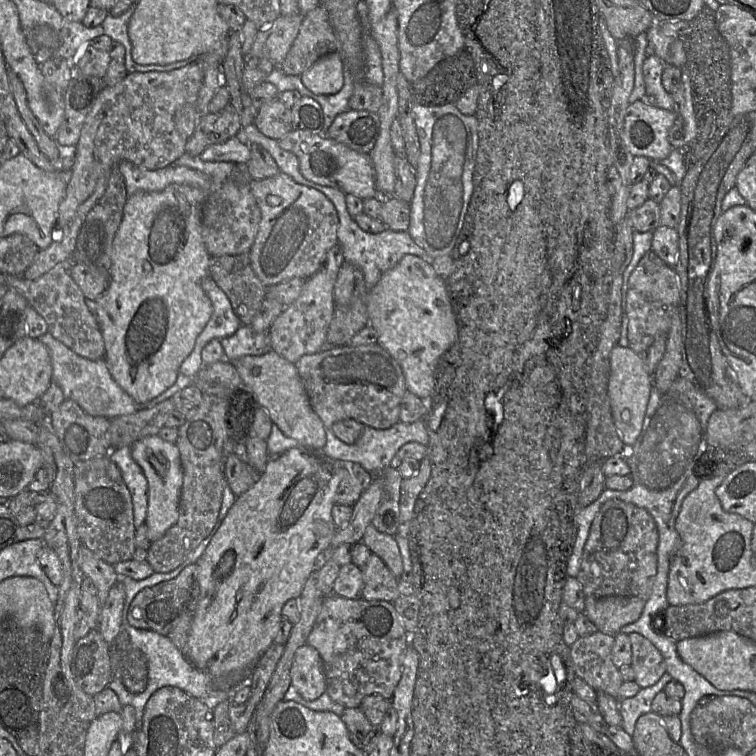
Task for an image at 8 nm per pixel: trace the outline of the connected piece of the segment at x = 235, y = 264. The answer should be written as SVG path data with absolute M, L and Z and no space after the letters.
M249 253L211 257L210 276L229 298L242 325L250 326L267 287L255 274Z

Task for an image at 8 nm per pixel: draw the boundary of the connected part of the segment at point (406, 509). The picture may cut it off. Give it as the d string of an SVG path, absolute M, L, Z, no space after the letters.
M428 457L420 461L419 471L409 478L405 478L401 483L400 490L400 516L398 535L407 537L409 533L411 519L415 503L426 486L431 476L431 463Z

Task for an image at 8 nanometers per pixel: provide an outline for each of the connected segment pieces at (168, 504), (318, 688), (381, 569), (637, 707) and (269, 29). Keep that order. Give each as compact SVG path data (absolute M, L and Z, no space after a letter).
M158 435L144 437L131 446L133 459L142 468L148 481L148 507L145 524L149 541L155 542L176 524L179 518L179 503L183 484L183 470L180 453L175 443L170 443Z
M305 644L296 650L291 685L307 701L314 701L326 692L323 661L314 647Z
M371 554L361 568L363 578L362 598L367 601L394 602L400 597L398 580L383 560Z
M665 673L654 685L641 688L639 692L631 697L620 700L620 714L622 716L622 728L632 736L637 719L651 712L651 704L655 695L663 691L664 687L672 681L672 677Z
M281 15L258 31L249 55L269 59L275 67L285 59L298 35L303 15Z

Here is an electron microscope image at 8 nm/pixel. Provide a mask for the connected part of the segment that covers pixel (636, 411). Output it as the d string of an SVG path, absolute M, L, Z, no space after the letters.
M616 345L610 354L611 374L608 395L614 424L626 447L632 447L639 437L652 391L652 375L645 370L639 354L629 347Z

